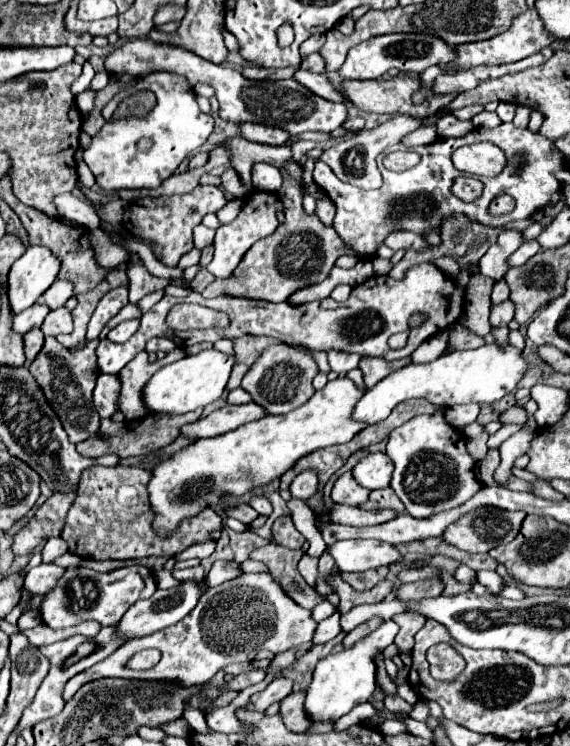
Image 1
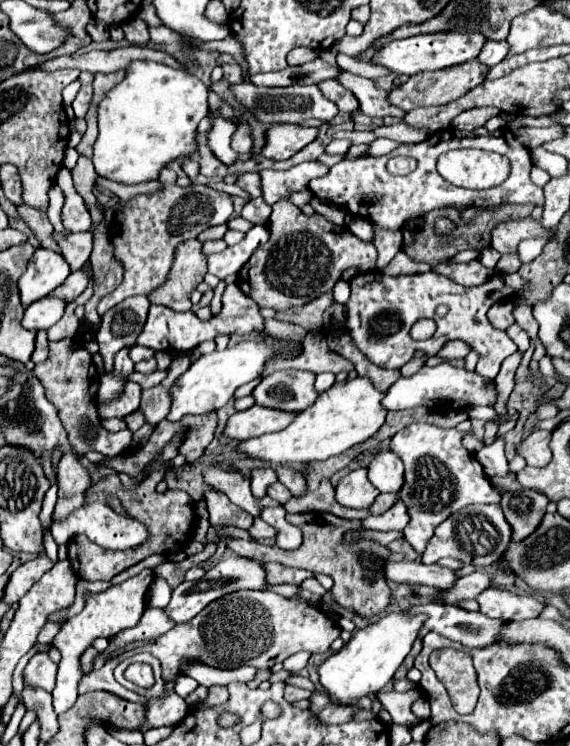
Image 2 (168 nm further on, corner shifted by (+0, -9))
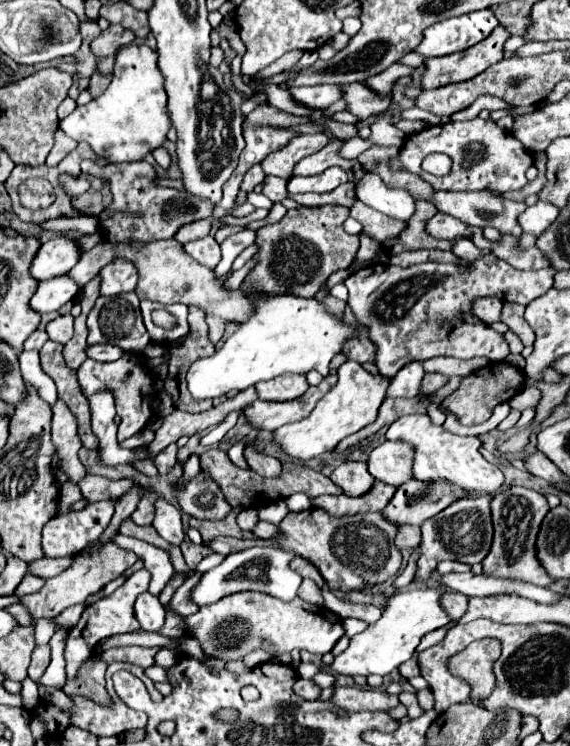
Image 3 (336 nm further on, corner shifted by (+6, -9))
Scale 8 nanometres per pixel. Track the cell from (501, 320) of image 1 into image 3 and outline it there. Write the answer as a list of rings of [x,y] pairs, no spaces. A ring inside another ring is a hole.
[[[481,297],[481,299],[473,299],[473,315],[477,319],[481,319],[483,323],[495,323],[499,321],[501,315],[501,299],[497,297]]]

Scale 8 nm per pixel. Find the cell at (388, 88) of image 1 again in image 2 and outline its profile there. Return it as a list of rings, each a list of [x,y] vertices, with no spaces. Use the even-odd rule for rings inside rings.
[[[471,59],[469,63],[463,63],[463,65],[441,69],[441,71],[417,73],[417,75],[411,75],[403,85],[395,87],[393,91],[389,91],[387,99],[389,99],[391,105],[395,105],[395,107],[399,107],[403,111],[411,111],[411,107],[437,107],[437,105],[445,105],[445,103],[451,103],[451,101],[463,97],[467,91],[471,91],[479,83],[483,83],[485,73],[487,73],[487,67],[477,63],[477,59]]]

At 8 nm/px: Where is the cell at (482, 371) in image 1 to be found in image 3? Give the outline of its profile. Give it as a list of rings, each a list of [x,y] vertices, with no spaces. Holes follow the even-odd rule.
[[[411,361],[403,369],[397,371],[397,375],[391,379],[391,385],[387,389],[387,397],[417,397],[421,389],[421,379],[423,379],[423,363],[421,361]]]

